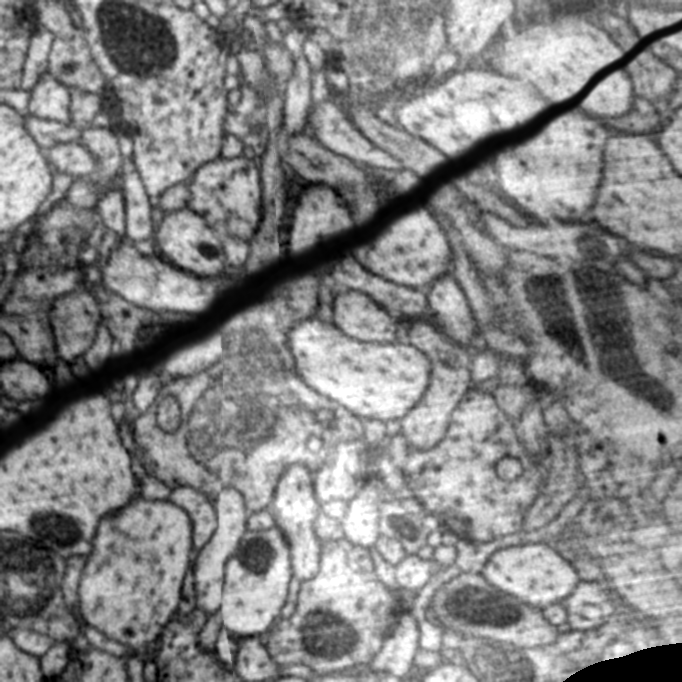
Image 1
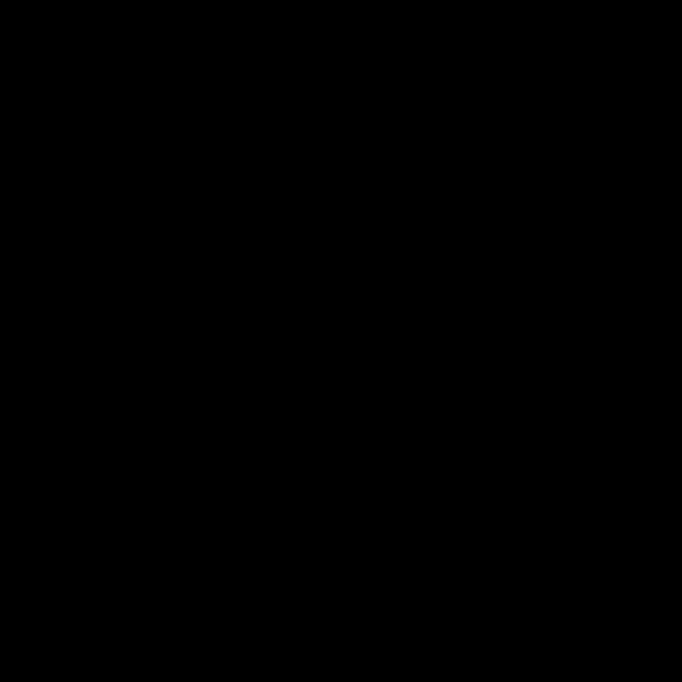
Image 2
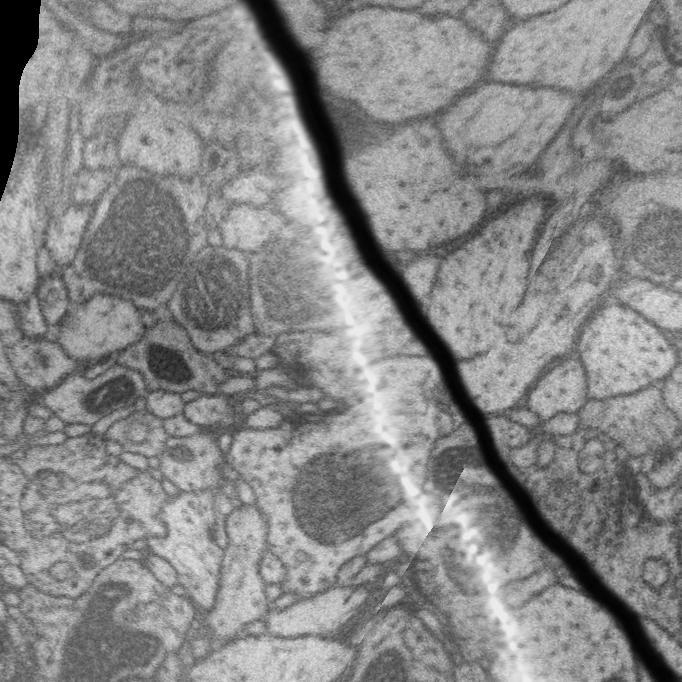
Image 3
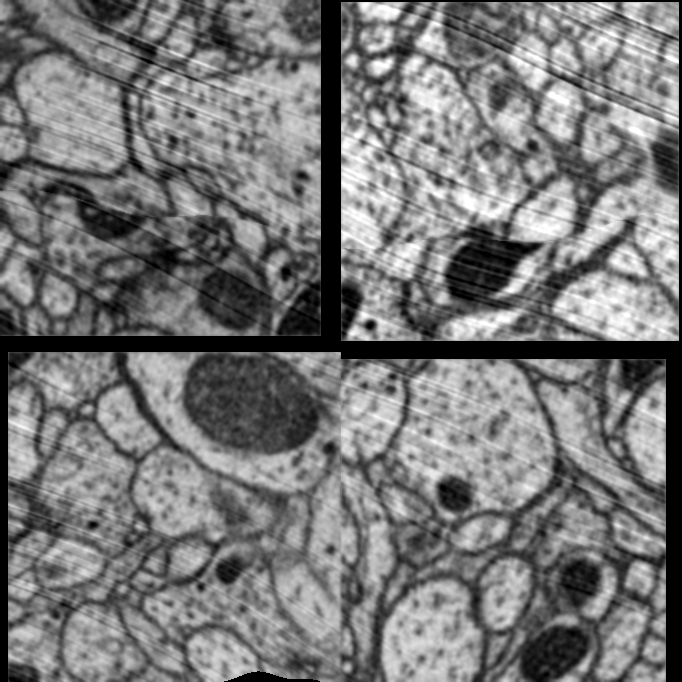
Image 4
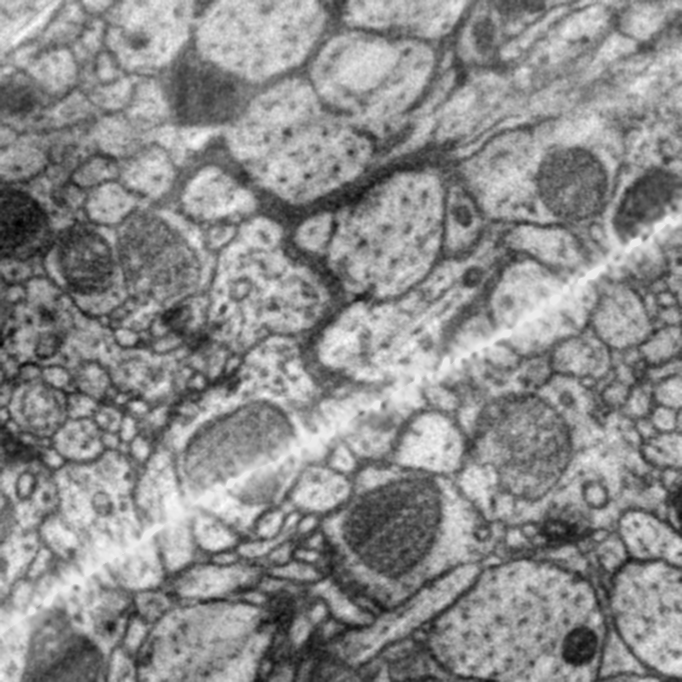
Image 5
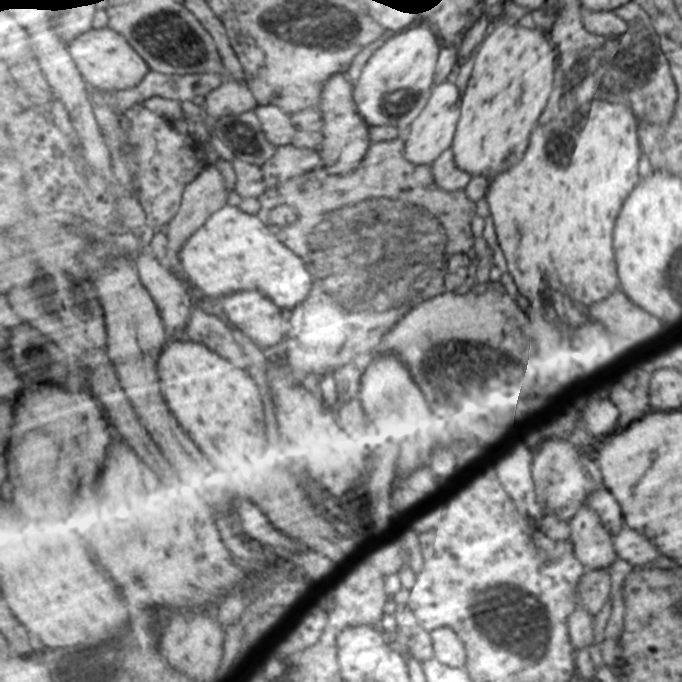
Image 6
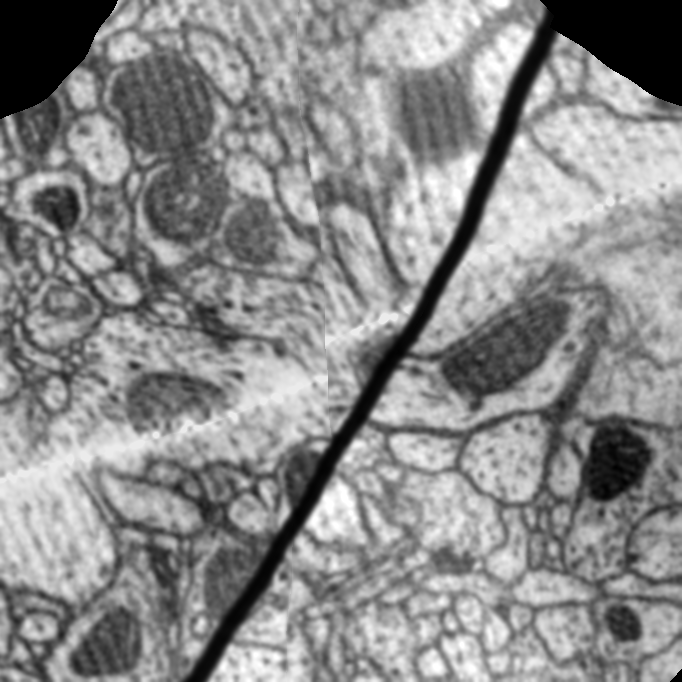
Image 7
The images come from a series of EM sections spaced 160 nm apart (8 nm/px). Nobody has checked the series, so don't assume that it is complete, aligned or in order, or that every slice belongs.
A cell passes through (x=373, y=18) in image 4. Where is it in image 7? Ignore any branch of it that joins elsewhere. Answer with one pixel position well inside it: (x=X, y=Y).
(x=90, y=261)

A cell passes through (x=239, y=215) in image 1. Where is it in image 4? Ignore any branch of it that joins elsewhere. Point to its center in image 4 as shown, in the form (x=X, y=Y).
(x=279, y=144)

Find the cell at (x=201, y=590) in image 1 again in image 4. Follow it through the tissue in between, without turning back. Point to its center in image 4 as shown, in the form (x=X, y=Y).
(x=504, y=587)

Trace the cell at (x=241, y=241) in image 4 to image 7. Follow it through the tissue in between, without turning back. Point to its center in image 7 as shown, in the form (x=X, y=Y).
(x=145, y=504)

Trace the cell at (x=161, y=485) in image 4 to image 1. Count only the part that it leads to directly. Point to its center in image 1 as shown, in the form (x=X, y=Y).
(x=373, y=381)

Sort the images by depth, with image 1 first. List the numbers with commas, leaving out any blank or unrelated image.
1, 6, 5, 3, 7, 4

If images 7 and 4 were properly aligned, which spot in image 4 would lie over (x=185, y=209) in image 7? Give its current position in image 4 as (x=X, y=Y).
(x=486, y=17)

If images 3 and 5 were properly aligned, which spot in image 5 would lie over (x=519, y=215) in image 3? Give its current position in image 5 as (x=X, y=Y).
(x=425, y=146)

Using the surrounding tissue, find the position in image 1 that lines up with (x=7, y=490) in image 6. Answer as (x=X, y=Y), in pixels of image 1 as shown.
(x=612, y=143)

